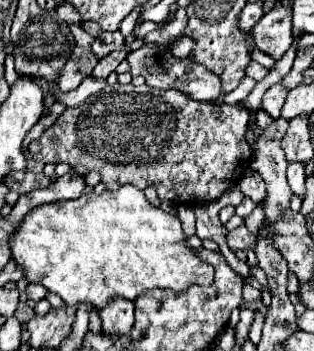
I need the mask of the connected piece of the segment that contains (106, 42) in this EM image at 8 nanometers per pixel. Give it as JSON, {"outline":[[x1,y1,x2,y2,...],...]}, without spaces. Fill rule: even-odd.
{"outline":[[119,31,102,32,99,36,94,38,91,48,96,56,101,59,112,51,119,50,124,41,125,36]]}

